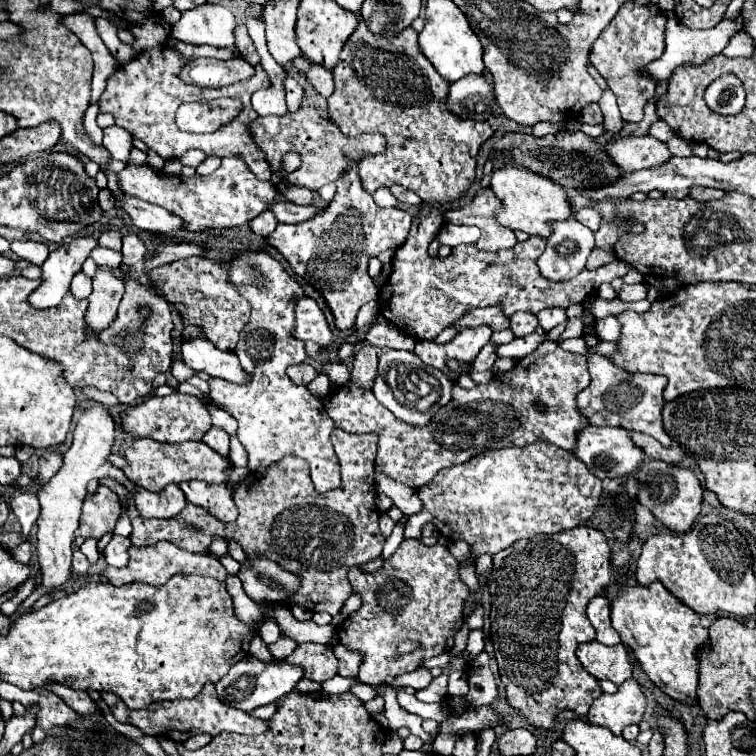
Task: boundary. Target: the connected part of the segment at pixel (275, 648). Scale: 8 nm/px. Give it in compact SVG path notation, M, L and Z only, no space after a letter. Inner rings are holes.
M280 637L276 643L272 643L272 645L268 645L268 651L270 651L270 655L274 657L274 659L286 659L288 655L292 655L292 651L298 647L298 643L296 641L292 641L292 639L288 639L288 637Z

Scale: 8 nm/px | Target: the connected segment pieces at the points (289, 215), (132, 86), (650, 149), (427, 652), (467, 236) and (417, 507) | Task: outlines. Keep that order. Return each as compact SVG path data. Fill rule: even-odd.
M280 201L272 205L272 211L276 215L278 221L282 223L298 223L298 221L308 221L312 219L312 215L318 211L318 207L314 205L294 205L290 201ZM280 207L280 209L276 209Z
M160 45L152 47L138 57L134 57L130 63L124 63L116 69L116 73L108 79L106 91L100 97L100 111L114 115L116 125L132 133L132 137L138 137L144 141L148 147L152 147L164 161L168 159L178 159L182 153L188 149L200 149L206 155L244 155L244 161L248 163L248 169L262 181L270 179L270 167L264 159L264 153L254 145L252 137L246 133L246 123L256 119L256 111L252 109L250 97L258 89L266 89L270 85L266 73L262 67L256 67L256 75L242 81L242 83L232 83L228 87L220 89L202 89L196 85L188 85L179 77L179 73L184 65L192 62L179 55L172 47ZM216 97L238 97L244 103L244 111L234 119L232 123L220 127L216 133L206 133L206 135L192 135L192 133L182 133L178 125L174 123L174 113L176 109L186 103L186 101L210 101Z
M616 135L616 141L610 141L604 147L604 151L608 151L608 157L612 159L612 163L616 163L624 173L658 167L672 157L666 143L650 135L644 135L644 137Z
M404 539L396 553L384 561L382 569L364 573L352 567L348 573L354 593L362 597L362 605L342 625L338 625L338 641L348 649L360 649L364 663L360 665L360 681L380 685L388 675L398 677L418 667L424 657L436 657L454 643L454 633L462 625L468 587L458 577L458 561L446 545L424 545L420 539ZM402 641L416 641L422 647L410 655L398 657L396 647Z
M444 225L444 229L436 235L436 239L448 247L456 247L460 243L476 243L480 231L476 227L460 227L460 225Z
M376 473L376 487L380 493L386 493L392 503L406 515L414 515L418 511L422 511L422 503L416 495L416 489L410 489L406 485L400 485L400 483L394 483L394 479L388 479L388 477L382 477L382 473Z

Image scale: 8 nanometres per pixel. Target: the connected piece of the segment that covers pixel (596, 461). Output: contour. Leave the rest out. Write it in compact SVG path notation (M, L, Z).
M586 427L578 435L578 445L574 455L580 461L584 461L588 471L592 471L592 475L596 475L598 479L628 475L634 469L638 469L640 463L644 461L644 451L630 439L630 433L626 429L616 429L616 427Z

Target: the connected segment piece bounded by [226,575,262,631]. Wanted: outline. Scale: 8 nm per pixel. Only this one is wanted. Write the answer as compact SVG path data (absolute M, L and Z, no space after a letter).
M228 575L228 581L226 585L230 587L230 595L234 597L234 611L236 611L236 617L250 625L254 631L260 629L262 625L262 609L258 603L254 603L242 589L242 583L236 575Z

